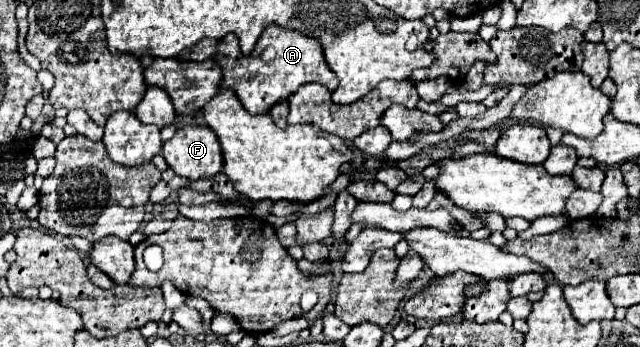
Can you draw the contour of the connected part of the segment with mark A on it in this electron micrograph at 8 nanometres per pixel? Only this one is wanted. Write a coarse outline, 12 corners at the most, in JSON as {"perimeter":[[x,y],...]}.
{"perimeter":[[278,25],[252,55],[236,35],[218,43],[220,89],[252,115],[300,85],[338,87],[320,43]]}

